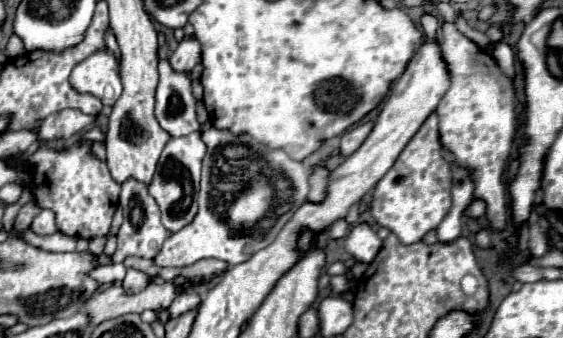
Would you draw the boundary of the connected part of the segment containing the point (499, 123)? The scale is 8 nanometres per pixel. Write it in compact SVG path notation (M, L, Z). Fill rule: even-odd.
M442 23L442 59L450 73L450 89L436 107L440 141L454 155L458 167L470 173L474 199L486 203L486 217L494 229L506 223L506 185L502 183L504 163L516 135L514 87L494 57L460 33L454 23Z

